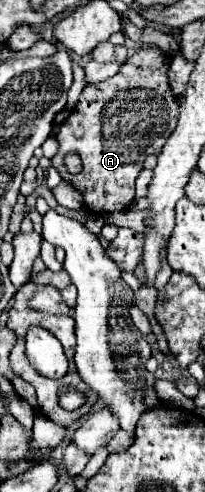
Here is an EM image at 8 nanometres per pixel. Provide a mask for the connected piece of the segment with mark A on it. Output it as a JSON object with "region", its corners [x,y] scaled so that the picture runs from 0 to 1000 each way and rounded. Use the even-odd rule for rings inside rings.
{"region":[[[771,96],[673,100],[585,144],[459,173],[420,173],[390,189],[380,213],[273,266],[293,291],[283,311],[254,319],[254,335],[293,360],[380,384],[410,400],[410,417],[459,437],[517,437],[556,429],[615,429],[654,413],[654,368],[693,348],[693,331],[722,315],[780,315],[810,283],[868,250],[868,201],[820,169],[820,140],[839,116]],[[332,307],[380,307],[410,331],[400,352],[341,356],[312,339]]]}

